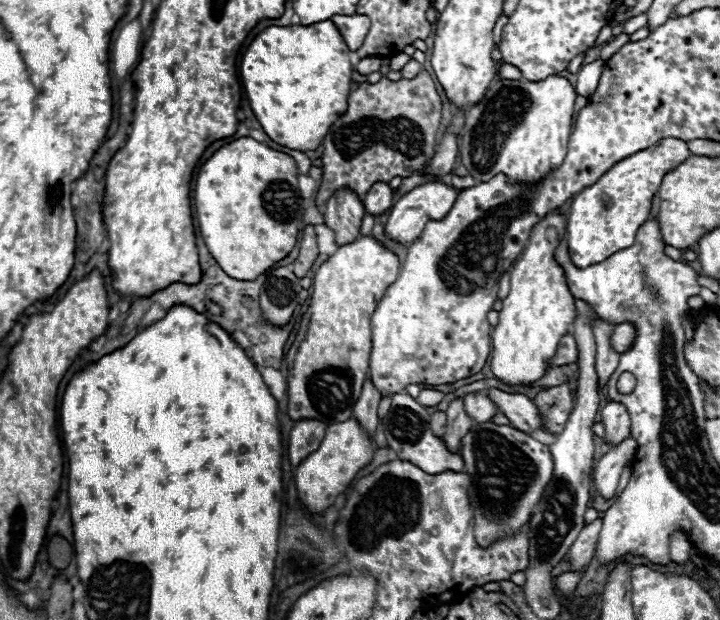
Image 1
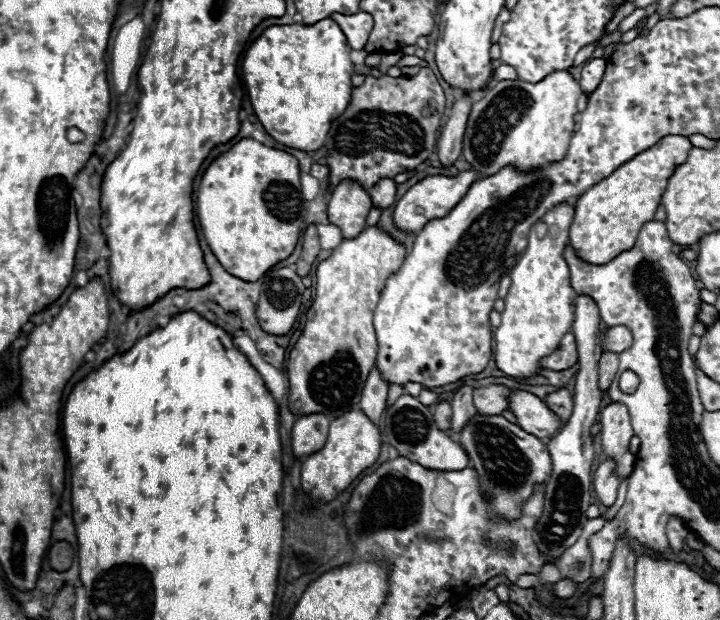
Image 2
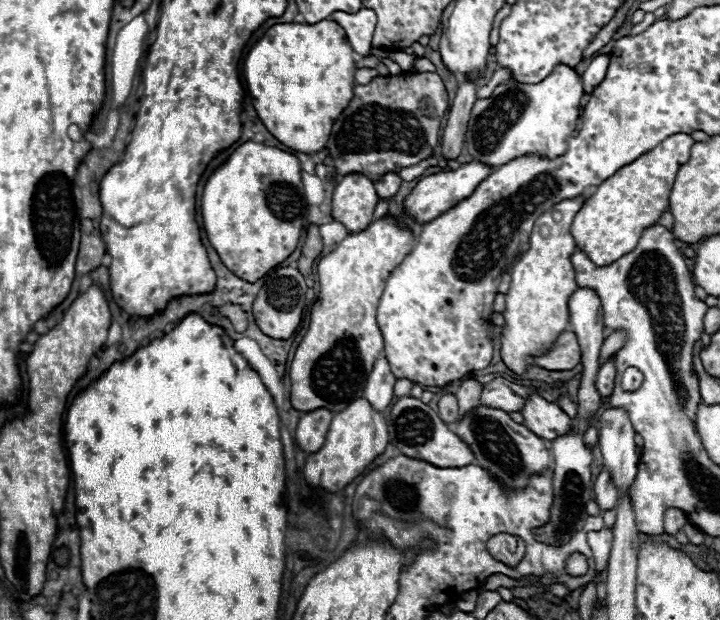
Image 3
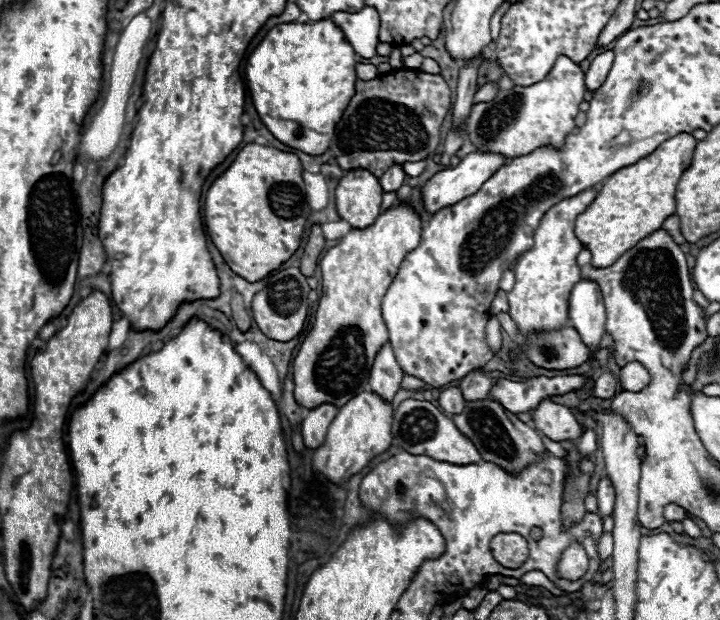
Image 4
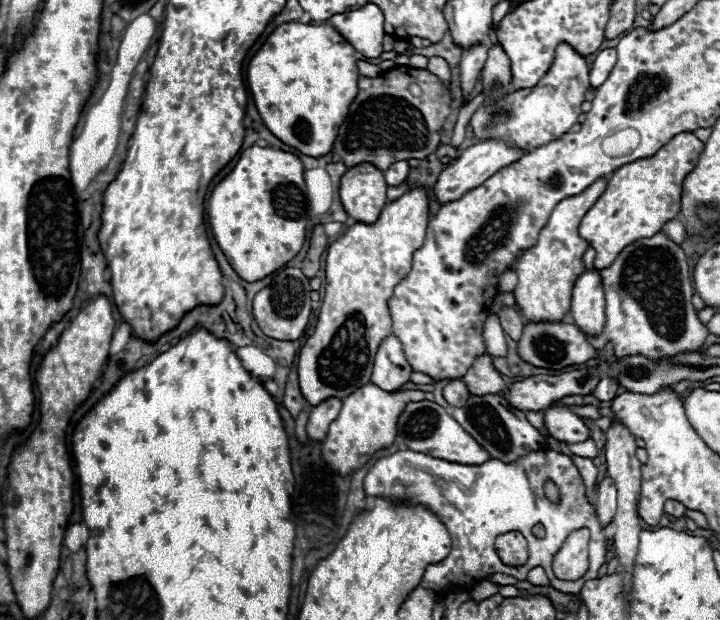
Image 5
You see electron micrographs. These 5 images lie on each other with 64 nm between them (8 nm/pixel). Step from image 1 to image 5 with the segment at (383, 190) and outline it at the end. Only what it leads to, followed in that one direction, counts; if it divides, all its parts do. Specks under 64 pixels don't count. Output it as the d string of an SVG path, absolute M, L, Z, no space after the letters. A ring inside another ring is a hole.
M406 160L394 162L394 164L384 172L384 180L386 180L386 184L388 184L388 186L400 186L400 184L406 180L408 170L410 170L410 166L408 166Z

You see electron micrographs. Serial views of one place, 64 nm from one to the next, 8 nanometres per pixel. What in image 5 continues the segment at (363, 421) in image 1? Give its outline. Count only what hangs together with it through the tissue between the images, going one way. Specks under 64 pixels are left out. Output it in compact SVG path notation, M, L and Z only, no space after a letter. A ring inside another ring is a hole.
M396 336L384 338L374 358L370 382L382 388L384 392L396 392L402 384L408 382L410 374L412 370L404 358L402 344L398 342L398 338Z

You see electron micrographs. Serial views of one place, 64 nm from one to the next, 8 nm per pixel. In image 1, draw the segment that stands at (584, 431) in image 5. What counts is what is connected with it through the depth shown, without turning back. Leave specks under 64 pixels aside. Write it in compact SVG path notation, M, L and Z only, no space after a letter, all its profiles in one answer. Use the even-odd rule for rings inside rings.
M488 388L486 396L496 404L498 412L504 414L514 428L522 432L532 432L540 428L540 416L530 398L522 394L506 394L496 388Z

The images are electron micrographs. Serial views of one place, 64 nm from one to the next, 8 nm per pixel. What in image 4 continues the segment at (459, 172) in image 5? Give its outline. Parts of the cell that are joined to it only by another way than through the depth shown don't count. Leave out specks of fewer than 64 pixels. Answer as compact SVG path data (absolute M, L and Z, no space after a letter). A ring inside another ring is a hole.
M472 152L468 154L464 160L460 160L458 166L442 170L438 174L434 174L420 190L420 200L422 200L422 210L426 214L436 214L436 210L442 210L444 206L452 206L456 202L460 202L460 198L466 198L470 194L474 194L506 160L502 156L496 154L480 154L480 152Z

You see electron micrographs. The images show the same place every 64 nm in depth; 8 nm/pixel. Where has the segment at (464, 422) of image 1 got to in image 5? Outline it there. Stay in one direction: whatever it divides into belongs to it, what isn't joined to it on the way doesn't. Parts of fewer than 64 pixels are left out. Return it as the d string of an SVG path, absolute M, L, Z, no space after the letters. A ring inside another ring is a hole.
M482 356L474 362L474 366L464 374L464 384L470 396L484 396L484 394L500 394L506 388L506 382L492 366L492 356Z

